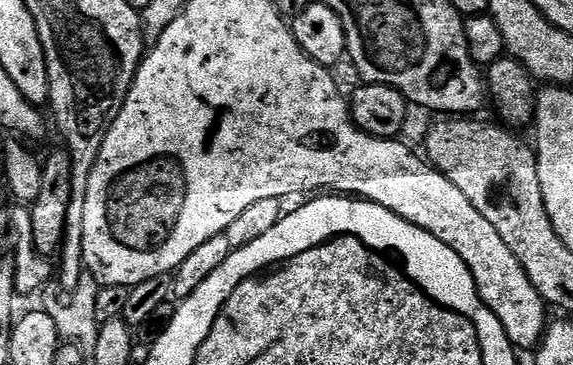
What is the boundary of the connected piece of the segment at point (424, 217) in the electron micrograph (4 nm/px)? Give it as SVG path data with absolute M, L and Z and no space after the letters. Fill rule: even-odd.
M188 52L188 66L172 66L172 82L166 82L166 114L160 114L160 120L156 118L148 124L148 120L138 120L138 118L124 118L119 116L120 122L112 122L112 130L108 130L108 138L104 138L104 146L100 146L100 154L96 158L96 166L92 170L92 178L88 178L88 194L84 202L84 246L82 247L82 263L85 271L98 281L99 285L107 288L129 288L134 289L138 284L148 282L149 279L157 276L169 276L178 271L178 267L196 250L196 246L208 242L208 238L216 238L216 234L228 230L248 206L255 202L260 202L263 198L276 198L282 200L286 196L298 196L301 192L306 194L318 194L323 190L329 190L334 194L349 194L354 198L371 200L374 204L384 206L388 211L396 213L400 218L404 218L409 224L414 224L420 230L440 238L444 246L448 246L458 255L468 266L472 278L478 287L478 293L483 302L496 314L500 326L504 326L504 334L519 349L537 349L541 344L543 336L546 335L548 319L548 305L540 298L536 286L528 278L524 266L520 266L520 261L512 250L508 250L504 238L500 238L500 233L496 231L496 226L468 202L467 196L452 183L443 172L439 172L433 164L427 162L421 155L418 156L406 144L401 144L401 139L395 138L385 140L376 138L372 134L362 131L354 124L354 117L350 115L350 105L347 97L342 97L339 89L340 84L337 79L324 84L258 84L258 70L246 70L242 68L242 62L236 62L236 58L228 56L218 56L216 52ZM128 130L128 138L122 138L118 132Z

